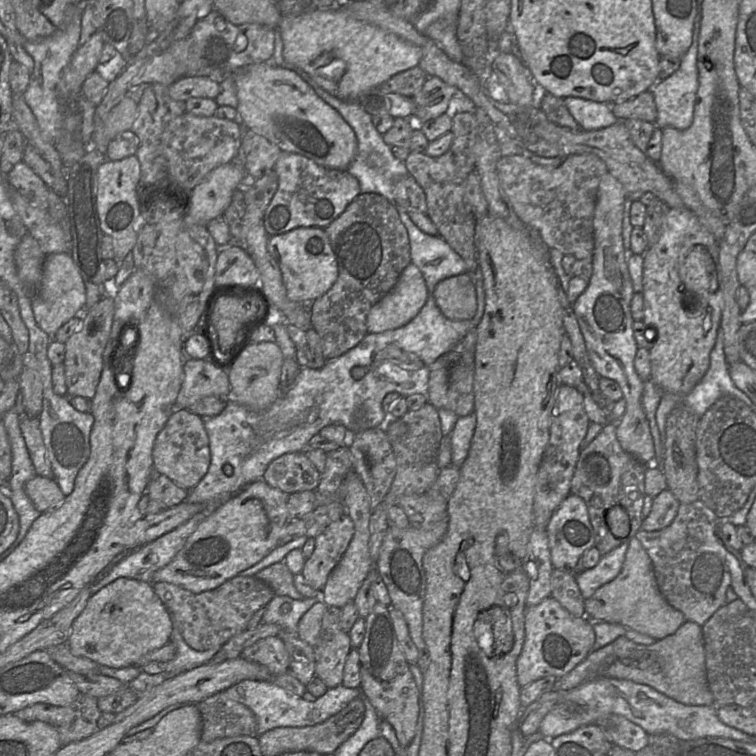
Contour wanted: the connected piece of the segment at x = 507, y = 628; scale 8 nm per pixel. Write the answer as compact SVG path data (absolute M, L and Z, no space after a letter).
M491 606L481 612L493 611L492 638L493 643L486 643L483 651L488 656L500 656L508 652L513 644L512 620L508 610L499 606Z

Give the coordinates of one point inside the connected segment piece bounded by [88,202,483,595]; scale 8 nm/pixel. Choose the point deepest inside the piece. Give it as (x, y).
(243, 442)

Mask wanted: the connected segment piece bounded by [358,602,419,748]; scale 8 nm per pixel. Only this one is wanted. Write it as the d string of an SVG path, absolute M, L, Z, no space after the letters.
M376 602L372 611L365 619L365 633L358 648L360 657L360 690L375 708L381 720L387 721L394 729L402 748L410 744L415 736L417 718L419 714L418 690L415 680L409 669L409 663L400 648L390 616L389 607Z

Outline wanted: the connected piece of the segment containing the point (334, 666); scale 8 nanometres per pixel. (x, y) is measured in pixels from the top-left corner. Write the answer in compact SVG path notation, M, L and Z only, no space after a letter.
M327 606L318 637L312 646L315 657L315 675L333 688L342 683L347 655L352 649L350 636L339 626L340 608Z

